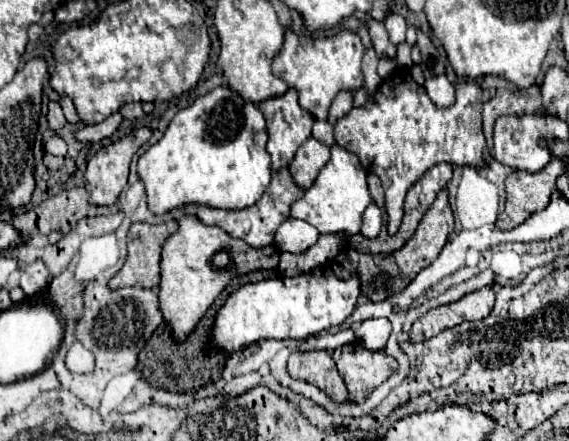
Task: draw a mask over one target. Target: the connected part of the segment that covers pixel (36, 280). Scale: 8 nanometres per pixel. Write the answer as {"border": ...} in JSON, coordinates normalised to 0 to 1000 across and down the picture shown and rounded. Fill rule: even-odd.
{"border":[[[65,590],[58,599],[51,599],[40,617],[37,617],[37,653],[47,671],[58,671],[65,662],[72,662],[79,649],[83,649],[83,630],[86,630],[86,612],[83,603]]]}

